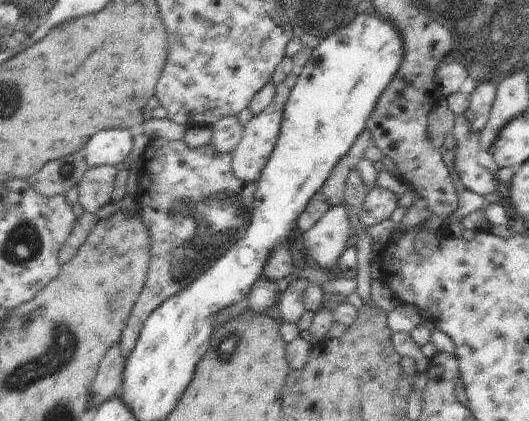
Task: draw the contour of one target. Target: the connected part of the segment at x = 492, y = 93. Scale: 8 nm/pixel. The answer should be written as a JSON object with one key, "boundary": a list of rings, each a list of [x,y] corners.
{"boundary":[[[491,81],[479,82],[469,91],[469,109],[465,111],[465,119],[469,120],[472,130],[479,132],[487,125],[490,118],[490,111],[496,96],[495,83]]]}

